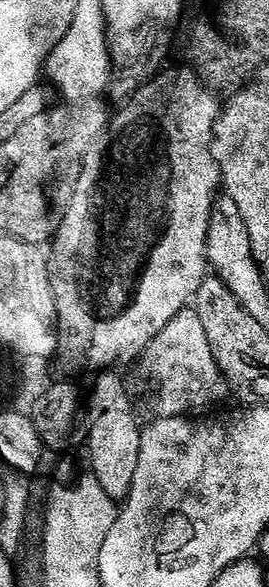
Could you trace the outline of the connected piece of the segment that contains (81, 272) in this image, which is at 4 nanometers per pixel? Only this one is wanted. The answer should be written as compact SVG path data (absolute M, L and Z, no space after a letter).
M163 68L155 73L149 81L135 88L132 96L125 102L127 105L118 114L115 112L109 118L109 125L82 160L82 169L79 171L79 179L76 180L72 199L69 200L67 209L63 211L52 240L49 242L50 282L58 311L58 344L61 352L66 352L74 361L83 361L86 365L102 365L98 367L118 367L114 365L122 365L125 361L137 362L148 347L148 343L156 339L159 331L181 309L187 308L193 302L195 291L208 275L206 232L210 209L214 205L216 190L220 185L218 164L210 148L214 142L214 123L220 112L220 101L193 68L185 68Z

